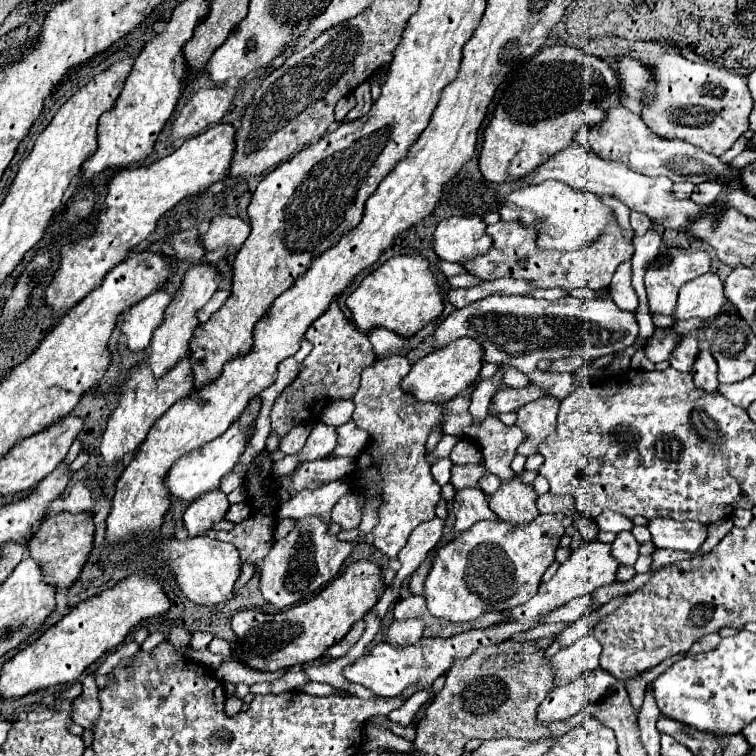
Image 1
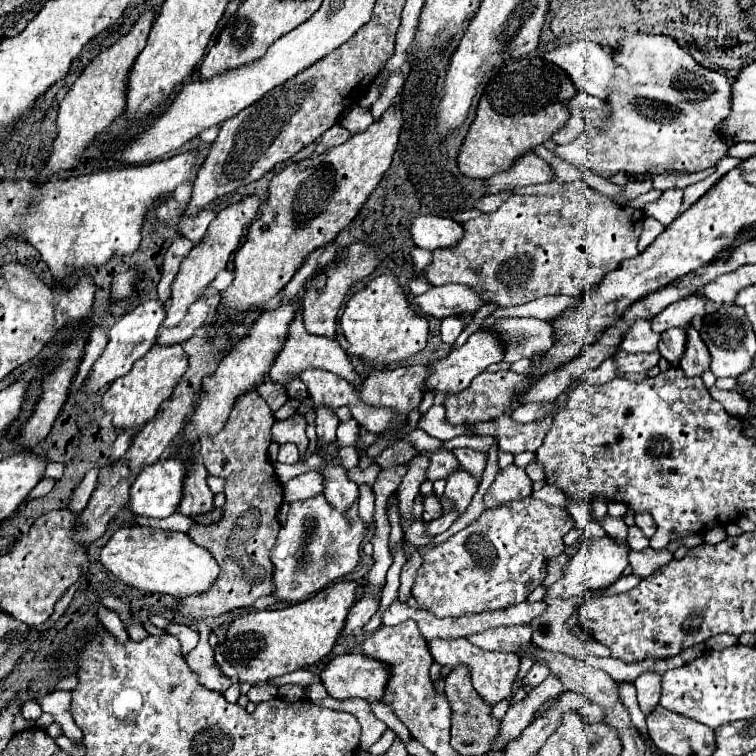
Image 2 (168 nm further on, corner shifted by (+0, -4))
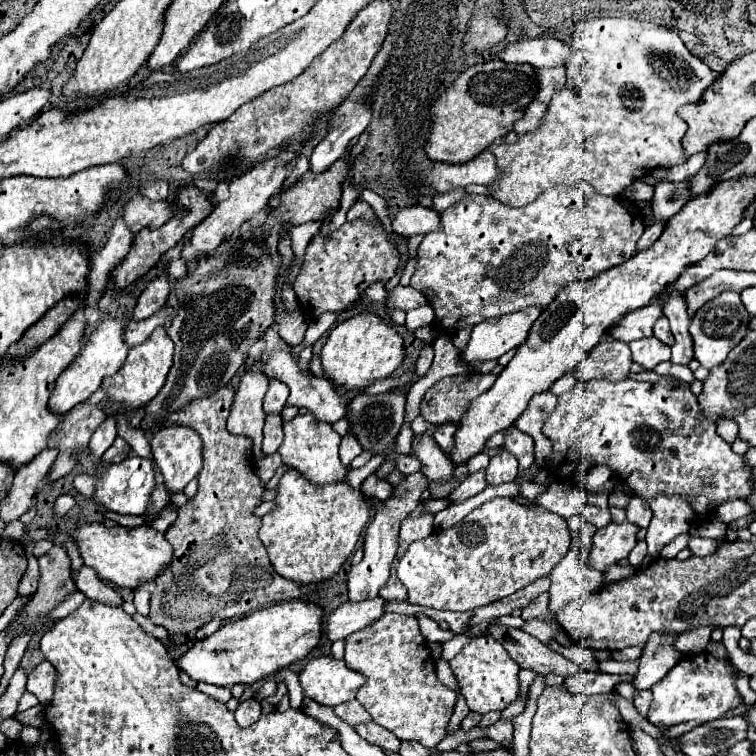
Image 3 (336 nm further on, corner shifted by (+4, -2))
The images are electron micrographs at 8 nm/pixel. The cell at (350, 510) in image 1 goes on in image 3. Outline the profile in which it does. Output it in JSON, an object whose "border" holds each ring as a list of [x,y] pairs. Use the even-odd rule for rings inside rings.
{"border":[[[303,414],[303,416],[295,416],[291,422],[283,422],[283,432],[285,438],[279,448],[279,454],[283,456],[285,464],[299,470],[315,486],[339,484],[345,480],[347,466],[339,460],[341,436],[331,428],[331,424],[315,422],[311,414]]]}

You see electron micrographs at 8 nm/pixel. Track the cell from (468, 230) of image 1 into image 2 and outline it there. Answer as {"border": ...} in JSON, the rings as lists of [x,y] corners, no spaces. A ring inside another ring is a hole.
{"border":[[[417,216],[411,220],[411,240],[425,250],[437,250],[453,246],[461,240],[461,224],[441,216]]]}

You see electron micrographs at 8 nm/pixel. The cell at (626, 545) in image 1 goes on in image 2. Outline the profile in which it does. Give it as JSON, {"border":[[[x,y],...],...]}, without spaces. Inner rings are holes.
{"border":[[[605,516],[599,520],[601,528],[607,532],[607,536],[615,538],[615,540],[625,540],[627,538],[627,526],[621,518],[611,518],[611,516]]]}

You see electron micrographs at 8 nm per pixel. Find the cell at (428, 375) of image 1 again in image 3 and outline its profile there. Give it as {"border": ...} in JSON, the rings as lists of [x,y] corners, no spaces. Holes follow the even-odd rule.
{"border":[[[525,308],[475,324],[473,336],[461,352],[461,364],[469,370],[483,360],[497,360],[509,348],[517,348],[527,340],[531,324],[541,314],[541,308]]]}

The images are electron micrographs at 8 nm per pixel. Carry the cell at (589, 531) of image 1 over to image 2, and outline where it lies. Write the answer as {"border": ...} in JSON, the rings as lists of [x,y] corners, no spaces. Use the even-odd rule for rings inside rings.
{"border":[[[567,498],[567,512],[571,514],[571,518],[575,520],[575,526],[577,528],[585,528],[585,524],[591,520],[591,504],[585,504],[581,500],[573,500],[573,498]]]}

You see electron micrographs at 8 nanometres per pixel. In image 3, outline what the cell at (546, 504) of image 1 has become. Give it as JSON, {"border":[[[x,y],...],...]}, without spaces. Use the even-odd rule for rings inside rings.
{"border":[[[521,482],[521,496],[527,498],[527,500],[539,498],[545,490],[547,490],[545,484],[539,484],[539,482]]]}

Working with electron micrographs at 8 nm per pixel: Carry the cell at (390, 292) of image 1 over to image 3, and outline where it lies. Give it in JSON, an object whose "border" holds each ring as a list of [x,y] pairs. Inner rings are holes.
{"border":[[[373,312],[355,314],[329,332],[329,340],[321,352],[325,374],[347,390],[365,388],[373,380],[387,378],[405,358],[405,340],[383,318]]]}

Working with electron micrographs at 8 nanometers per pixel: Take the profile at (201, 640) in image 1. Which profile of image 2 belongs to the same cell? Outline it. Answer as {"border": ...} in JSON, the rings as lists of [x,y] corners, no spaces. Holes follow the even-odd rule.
{"border":[[[169,622],[165,628],[167,634],[175,636],[181,644],[181,656],[187,656],[199,642],[199,634],[195,628],[187,626],[187,624],[177,624],[177,622]]]}

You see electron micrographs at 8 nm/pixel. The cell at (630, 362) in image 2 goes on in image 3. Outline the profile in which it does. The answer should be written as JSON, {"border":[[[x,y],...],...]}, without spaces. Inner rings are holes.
{"border":[[[601,340],[589,356],[577,366],[577,380],[593,380],[605,378],[611,382],[619,382],[629,378],[633,366],[631,350],[625,342]]]}

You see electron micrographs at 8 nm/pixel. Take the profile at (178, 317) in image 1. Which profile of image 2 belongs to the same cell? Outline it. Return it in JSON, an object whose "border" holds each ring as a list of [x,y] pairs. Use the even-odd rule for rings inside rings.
{"border":[[[249,194],[249,196],[243,196],[239,202],[233,202],[229,204],[227,208],[219,210],[217,218],[213,220],[213,224],[209,224],[209,232],[205,236],[205,240],[201,240],[201,244],[195,244],[193,250],[187,254],[187,258],[181,262],[179,266],[179,274],[177,278],[173,280],[171,284],[171,306],[167,308],[167,318],[163,322],[165,328],[173,328],[177,326],[187,308],[203,294],[203,290],[213,282],[213,278],[227,268],[227,262],[229,262],[229,256],[237,250],[241,238],[243,238],[243,230],[249,222],[253,222],[253,218],[257,216],[257,210],[259,206],[263,204],[263,198],[257,196],[257,194]]]}

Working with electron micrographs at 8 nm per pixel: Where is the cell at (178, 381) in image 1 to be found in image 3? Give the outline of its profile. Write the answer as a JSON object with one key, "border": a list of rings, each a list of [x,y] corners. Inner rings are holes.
{"border":[[[157,328],[149,336],[149,342],[129,350],[129,358],[125,360],[123,370],[119,370],[117,376],[113,376],[109,380],[109,384],[103,386],[103,390],[107,392],[107,396],[113,404],[123,406],[127,410],[137,410],[159,394],[161,386],[165,384],[167,372],[171,368],[171,356],[173,356],[173,340],[167,336],[165,328]]]}

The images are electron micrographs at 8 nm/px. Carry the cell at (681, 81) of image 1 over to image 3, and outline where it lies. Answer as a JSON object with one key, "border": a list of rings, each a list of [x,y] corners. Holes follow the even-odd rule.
{"border":[[[595,18],[577,24],[571,46],[573,54],[567,60],[567,84],[553,96],[543,126],[537,132],[519,136],[515,144],[495,142],[495,146],[489,146],[505,172],[503,178],[491,186],[493,198],[503,204],[525,206],[555,184],[577,182],[589,182],[605,196],[619,196],[625,186],[649,176],[655,168],[671,168],[689,160],[681,144],[689,126],[677,110],[697,106],[703,92],[717,80],[717,74],[695,58],[671,28],[637,18]]]}

